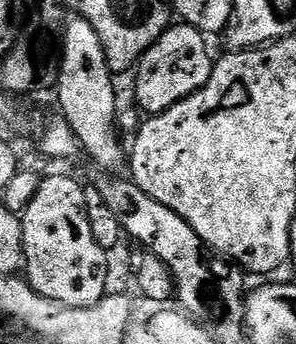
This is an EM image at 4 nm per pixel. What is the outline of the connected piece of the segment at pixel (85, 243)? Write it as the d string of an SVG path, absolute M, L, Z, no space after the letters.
M60 174L54 175L53 178L45 177L40 183L38 192L34 192L34 200L24 210L20 224L24 241L22 270L34 292L57 307L73 310L87 311L104 301L109 293L109 255L94 240L90 220L84 209L84 186L81 183L76 183L72 178L63 178Z

